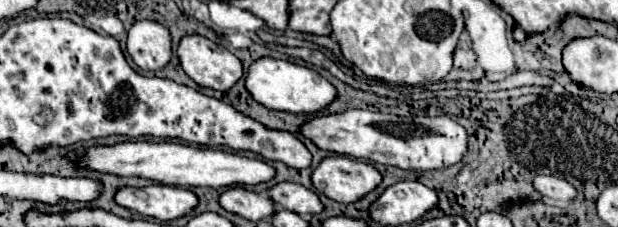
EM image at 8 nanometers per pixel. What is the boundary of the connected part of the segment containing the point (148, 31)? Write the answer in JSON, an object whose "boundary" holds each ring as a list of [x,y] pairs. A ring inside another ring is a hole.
{"boundary":[[[141,20],[129,30],[127,52],[141,70],[161,70],[171,60],[171,34],[157,22]]]}

